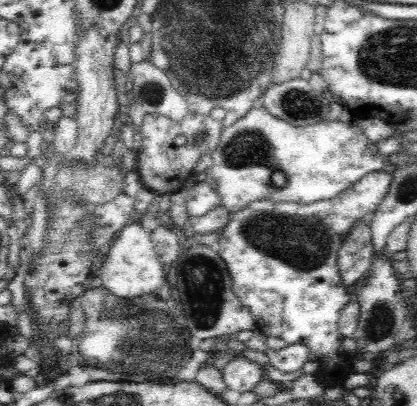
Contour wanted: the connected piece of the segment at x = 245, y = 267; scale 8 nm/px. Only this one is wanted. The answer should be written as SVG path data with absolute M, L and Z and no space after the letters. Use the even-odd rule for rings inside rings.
M380 170L364 175L332 199L309 204L290 202L274 204L270 200L256 200L231 214L226 227L218 231L221 239L215 247L230 272L233 293L251 311L257 329L267 337L283 339L288 345L304 345L314 361L322 367L314 375L323 383L325 389L342 388L342 381L354 373L352 370L354 357L343 348L344 338L339 332L341 311L353 299L342 284L340 272L336 267L340 240L347 235L354 221L378 209L391 183L391 174Z

